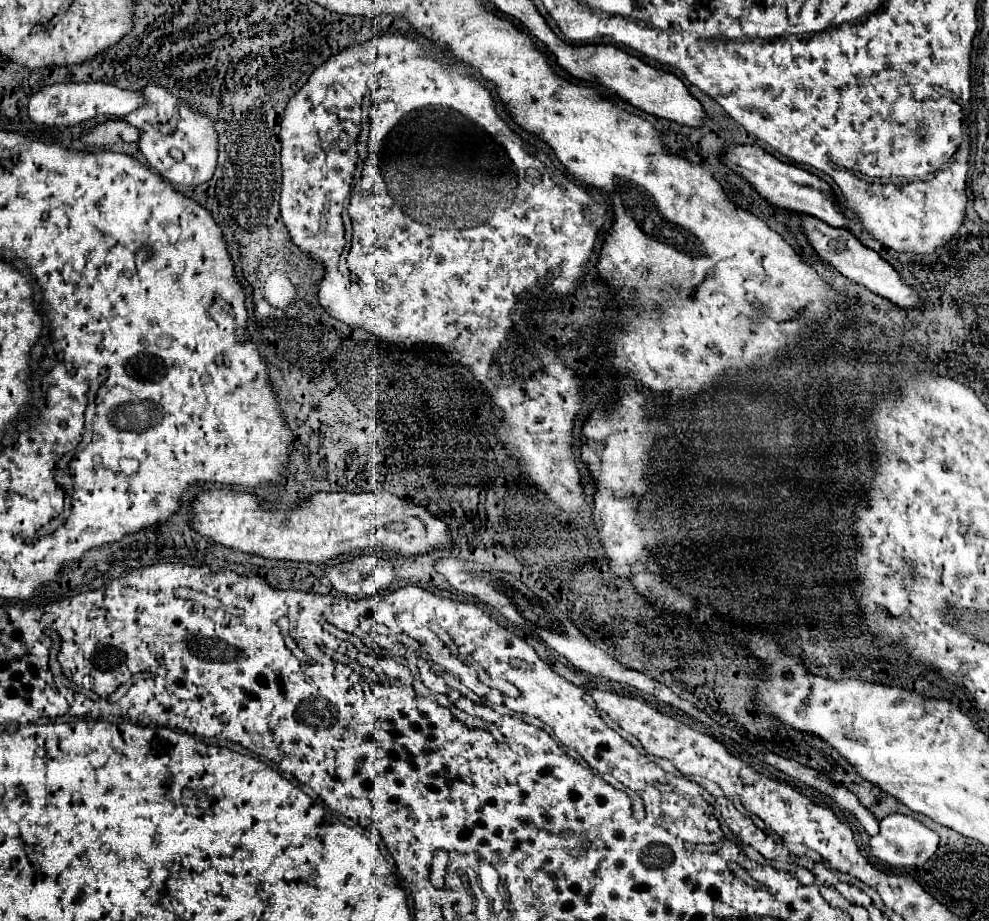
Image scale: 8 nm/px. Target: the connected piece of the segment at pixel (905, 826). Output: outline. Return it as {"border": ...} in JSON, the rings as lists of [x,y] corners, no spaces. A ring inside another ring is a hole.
{"border":[[[891,814],[880,820],[880,832],[870,838],[870,852],[892,866],[922,866],[939,845],[939,836],[912,816]]]}

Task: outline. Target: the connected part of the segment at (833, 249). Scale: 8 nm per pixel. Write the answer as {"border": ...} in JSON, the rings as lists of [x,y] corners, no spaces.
{"border":[[[800,214],[800,220],[802,220],[800,228],[806,234],[808,244],[818,252],[818,256],[824,262],[834,266],[842,276],[846,276],[848,280],[852,280],[856,284],[866,286],[874,294],[878,294],[882,298],[888,298],[890,302],[894,302],[894,304],[898,304],[902,308],[918,308],[918,306],[922,306],[922,302],[916,296],[916,292],[902,282],[898,272],[892,268],[892,264],[886,264],[886,260],[882,260],[878,256],[878,252],[868,250],[864,244],[860,244],[846,228],[826,226],[822,220],[818,220],[814,216],[806,216],[806,214]]]}

